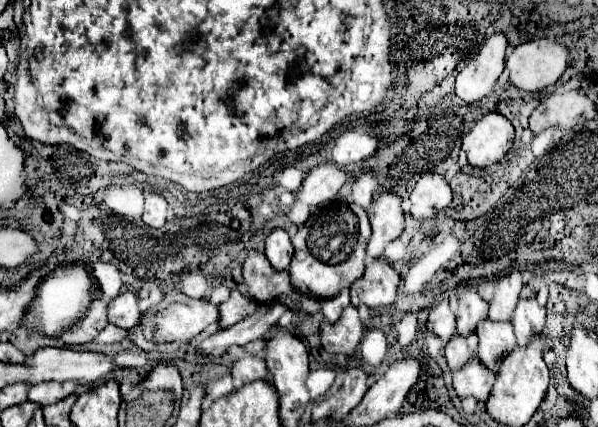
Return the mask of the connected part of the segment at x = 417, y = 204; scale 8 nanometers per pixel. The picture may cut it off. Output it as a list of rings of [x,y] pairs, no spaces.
[[[425,173],[411,193],[413,219],[431,219],[451,203],[451,187],[441,175]]]

